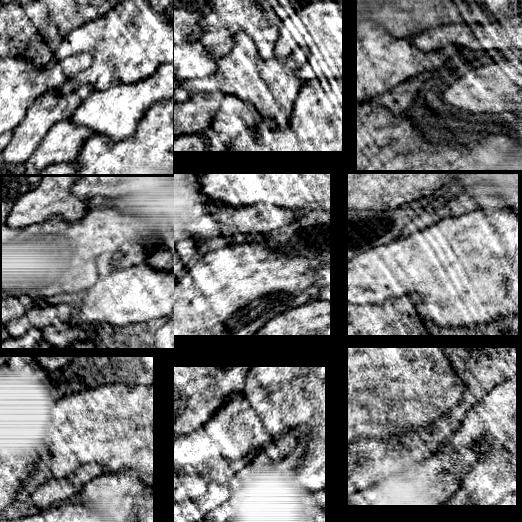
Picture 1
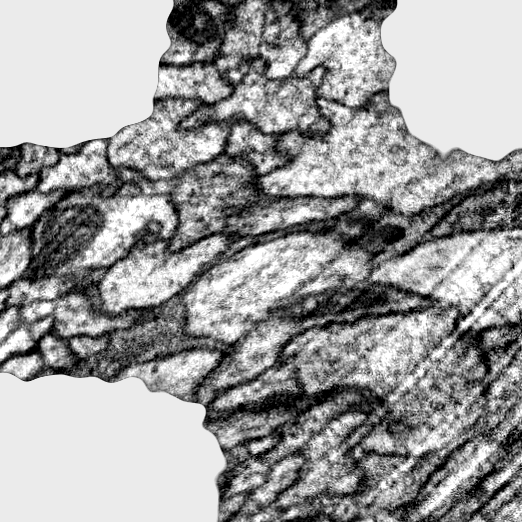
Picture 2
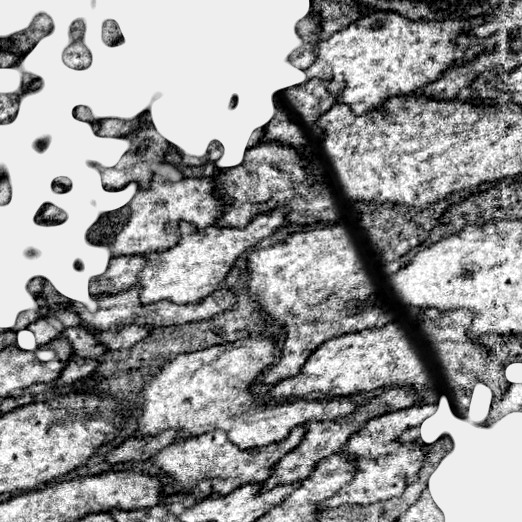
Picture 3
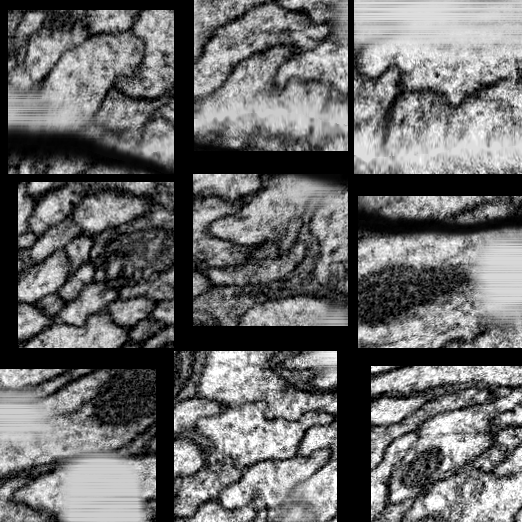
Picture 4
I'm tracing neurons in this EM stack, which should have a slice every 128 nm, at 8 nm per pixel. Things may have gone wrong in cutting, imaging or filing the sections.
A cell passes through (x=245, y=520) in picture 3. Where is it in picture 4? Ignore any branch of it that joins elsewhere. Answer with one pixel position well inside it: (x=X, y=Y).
(x=272, y=481)

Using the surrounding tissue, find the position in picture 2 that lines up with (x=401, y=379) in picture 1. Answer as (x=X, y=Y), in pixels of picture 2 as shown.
(x=411, y=400)

